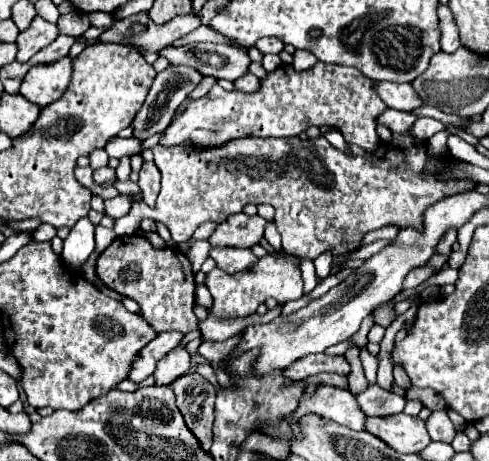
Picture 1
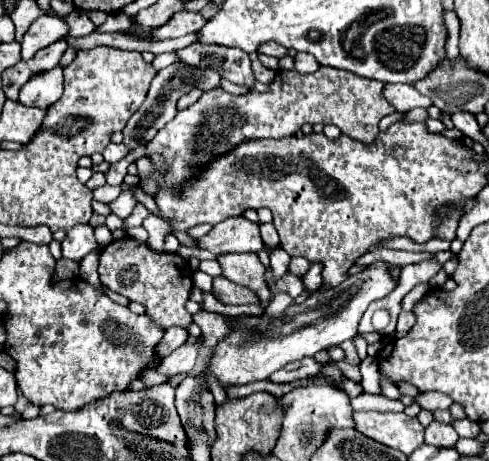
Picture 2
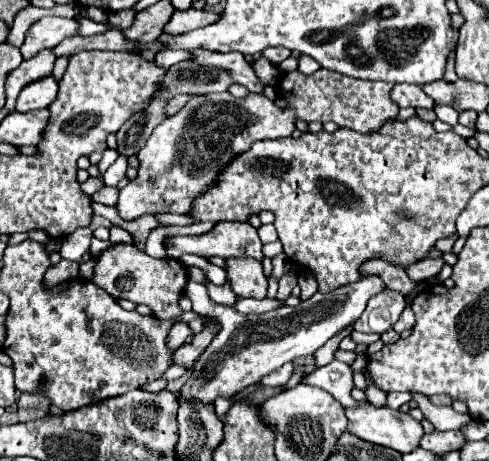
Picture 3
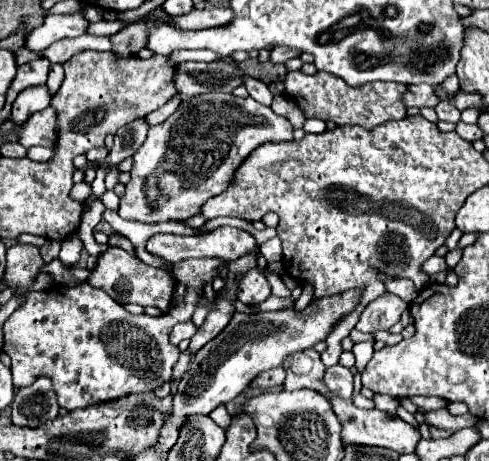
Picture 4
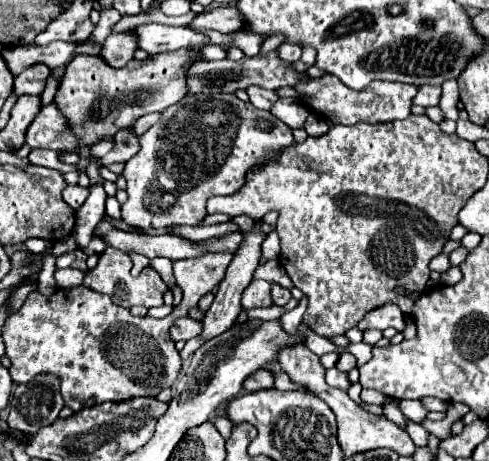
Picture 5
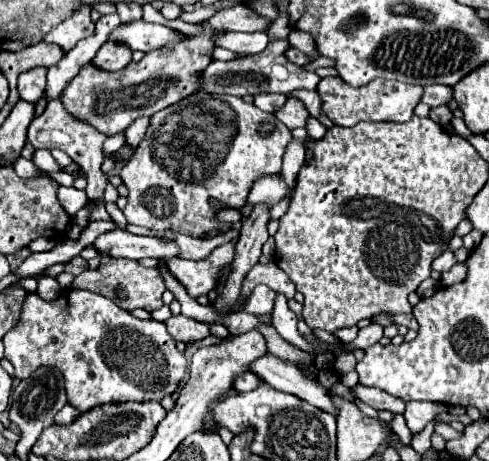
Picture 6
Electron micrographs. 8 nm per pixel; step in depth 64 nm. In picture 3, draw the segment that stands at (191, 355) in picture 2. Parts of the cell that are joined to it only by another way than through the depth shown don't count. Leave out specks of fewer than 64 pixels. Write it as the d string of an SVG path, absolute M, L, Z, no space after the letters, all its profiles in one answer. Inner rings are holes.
M212 324L212 326L206 326L200 334L196 334L192 338L192 342L180 346L178 350L172 352L172 360L170 360L170 366L184 366L186 370L190 370L196 362L196 358L206 350L206 346L212 342L212 338L218 334L220 330L220 324Z

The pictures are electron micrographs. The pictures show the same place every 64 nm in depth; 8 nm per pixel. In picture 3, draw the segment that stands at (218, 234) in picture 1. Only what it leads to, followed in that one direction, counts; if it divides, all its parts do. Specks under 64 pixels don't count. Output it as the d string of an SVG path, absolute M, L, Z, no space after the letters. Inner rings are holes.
M218 222L208 234L202 236L170 236L164 240L166 256L180 258L182 254L196 256L252 256L262 260L262 242L256 228L248 222Z

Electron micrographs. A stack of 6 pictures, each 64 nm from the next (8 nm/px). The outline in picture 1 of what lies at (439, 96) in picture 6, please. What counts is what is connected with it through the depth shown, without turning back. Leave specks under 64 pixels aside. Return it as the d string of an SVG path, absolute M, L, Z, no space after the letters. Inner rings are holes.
M376 82L374 84L374 90L376 94L382 98L382 102L390 108L396 108L396 110L414 110L420 104L412 84L396 84L396 82Z

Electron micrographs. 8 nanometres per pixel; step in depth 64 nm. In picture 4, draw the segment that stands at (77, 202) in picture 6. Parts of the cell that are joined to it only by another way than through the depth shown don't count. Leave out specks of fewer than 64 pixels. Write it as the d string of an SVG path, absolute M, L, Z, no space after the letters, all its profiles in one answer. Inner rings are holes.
M88 182L74 184L74 188L72 188L72 192L70 192L70 196L72 196L74 200L80 200L80 202L86 202L86 200L90 198L90 194L92 194L92 184L88 184Z

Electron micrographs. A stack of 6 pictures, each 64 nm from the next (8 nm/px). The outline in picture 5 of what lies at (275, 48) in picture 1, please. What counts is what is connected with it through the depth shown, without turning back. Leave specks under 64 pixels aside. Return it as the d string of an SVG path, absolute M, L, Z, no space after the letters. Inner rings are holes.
M280 44L278 50L276 50L278 58L284 60L284 62L296 62L300 60L300 54L302 54L302 48L296 46L296 44Z

